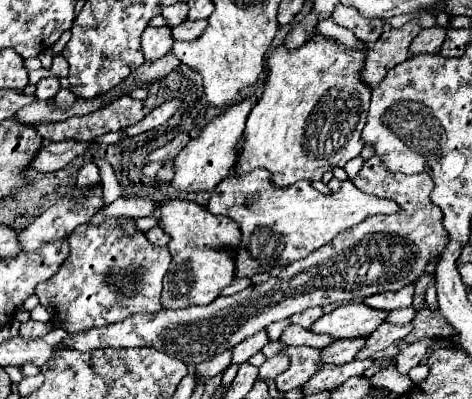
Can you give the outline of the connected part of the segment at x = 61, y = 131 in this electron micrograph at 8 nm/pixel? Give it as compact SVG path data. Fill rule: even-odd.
M127 94L117 98L113 104L101 108L99 112L87 116L67 118L63 122L37 124L37 134L43 140L51 140L51 142L61 142L61 140L91 142L107 132L117 132L121 128L133 126L143 118L145 118L143 100L135 100L133 96Z

